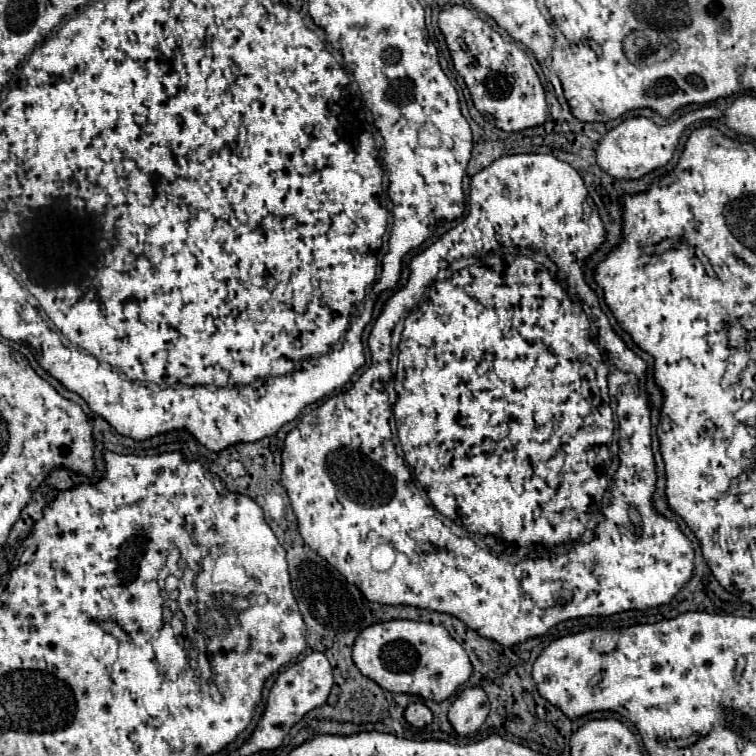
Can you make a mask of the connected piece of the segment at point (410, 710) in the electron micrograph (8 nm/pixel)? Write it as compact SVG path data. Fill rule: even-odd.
M417 701L417 703L407 705L407 709L405 709L405 719L407 719L411 725L415 725L415 727L425 727L425 725L431 723L433 713L429 711L429 707L427 707L425 703Z

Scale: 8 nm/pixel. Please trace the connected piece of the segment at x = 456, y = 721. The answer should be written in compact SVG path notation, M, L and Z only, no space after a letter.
M467 687L449 709L449 721L459 735L475 733L489 713L489 699L483 687Z

